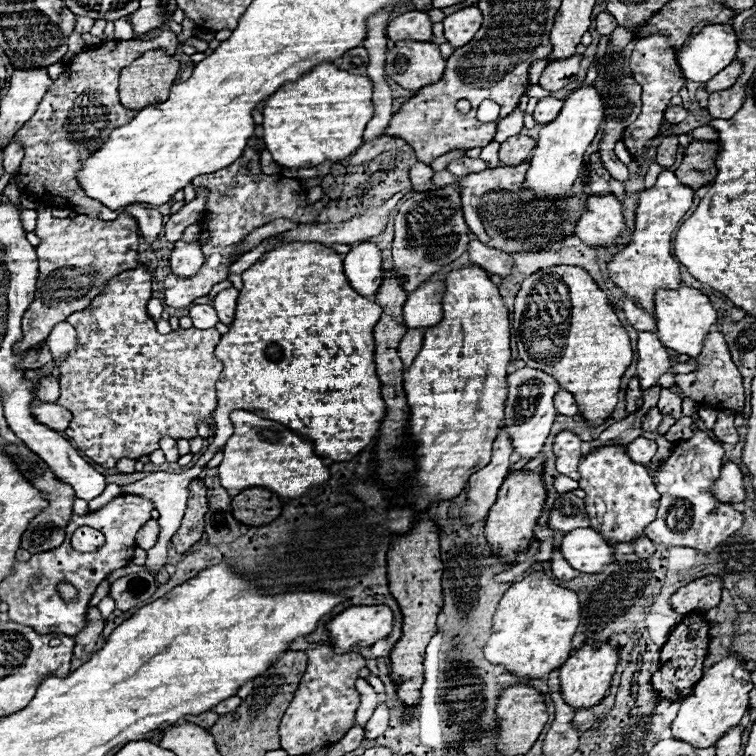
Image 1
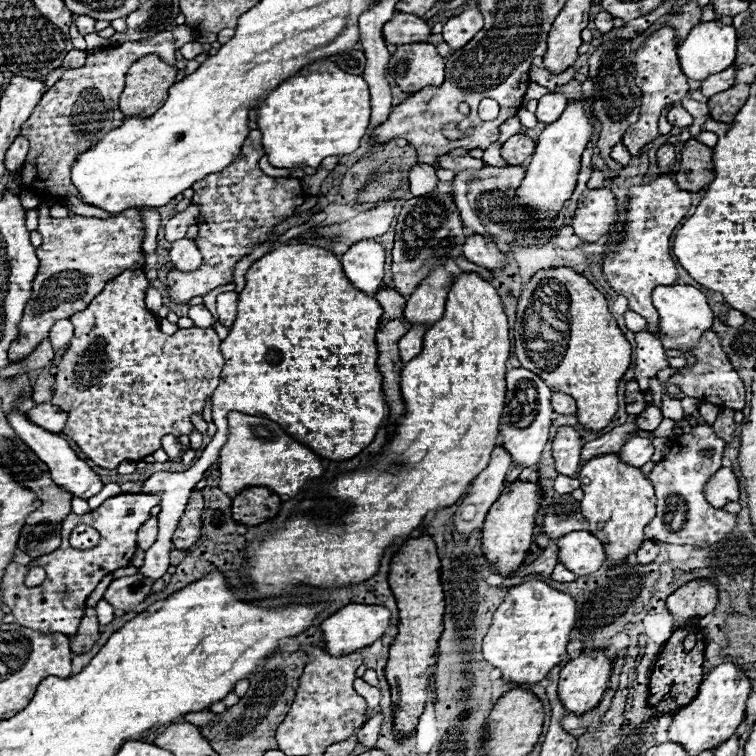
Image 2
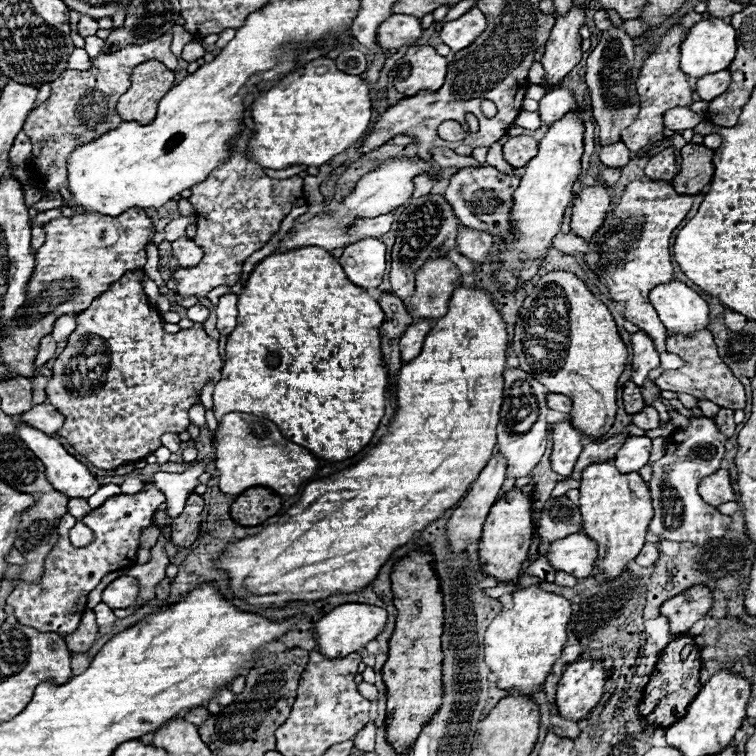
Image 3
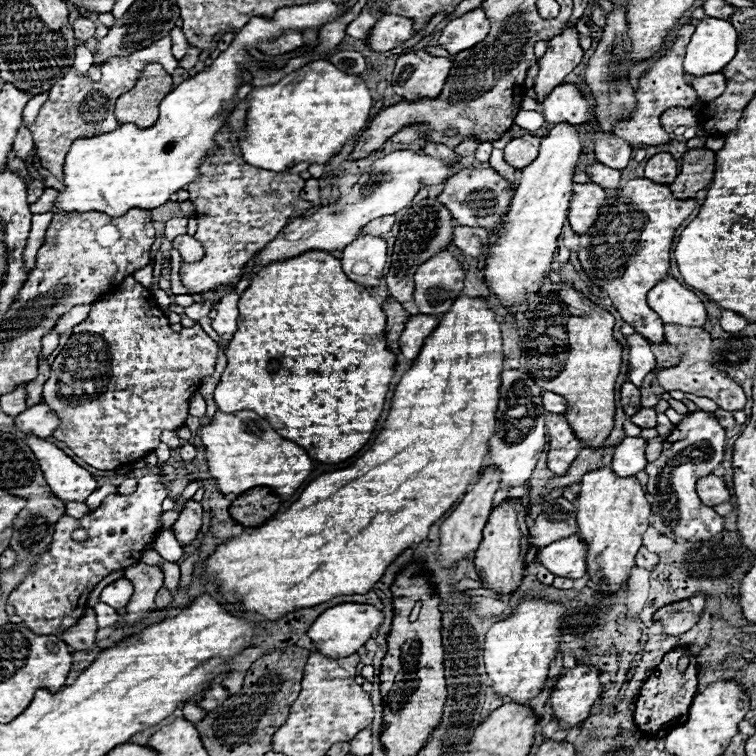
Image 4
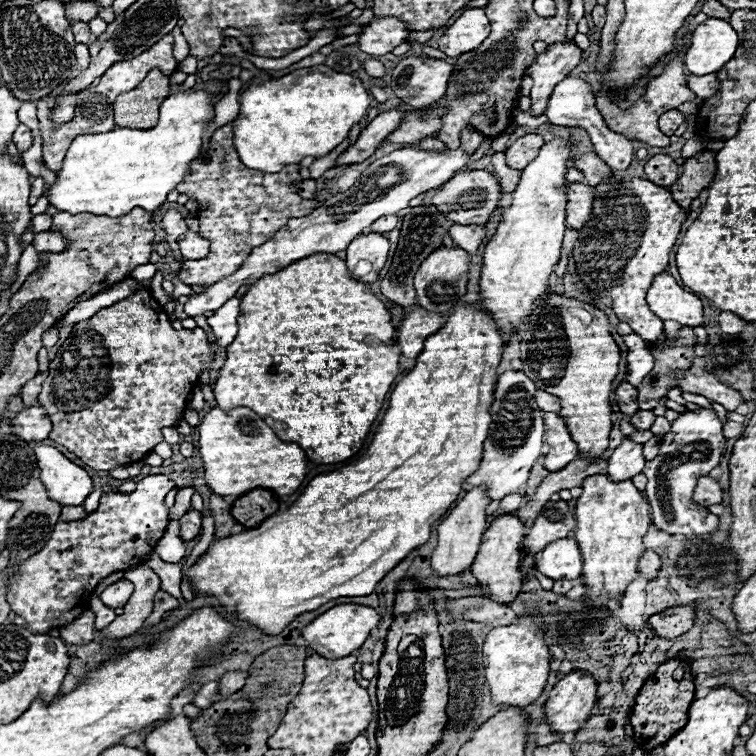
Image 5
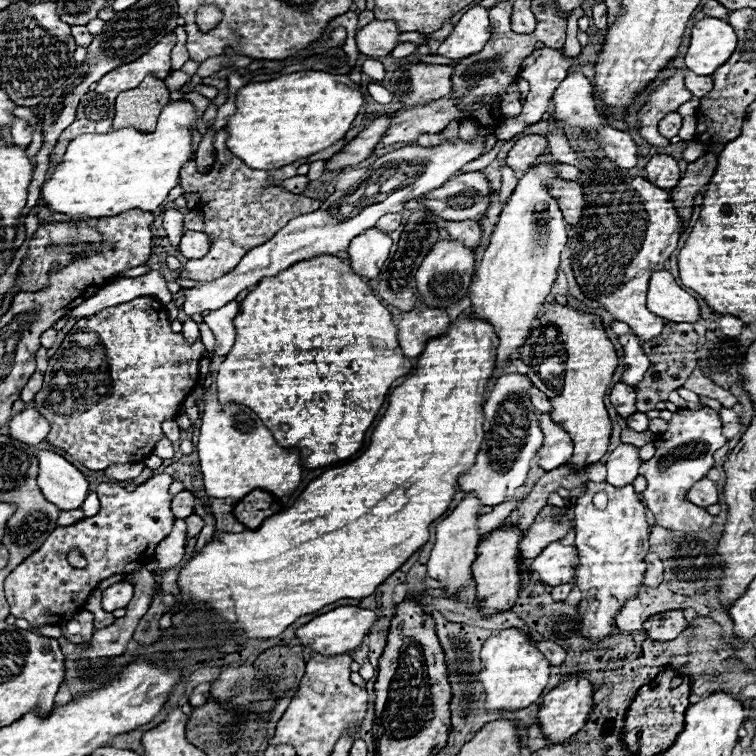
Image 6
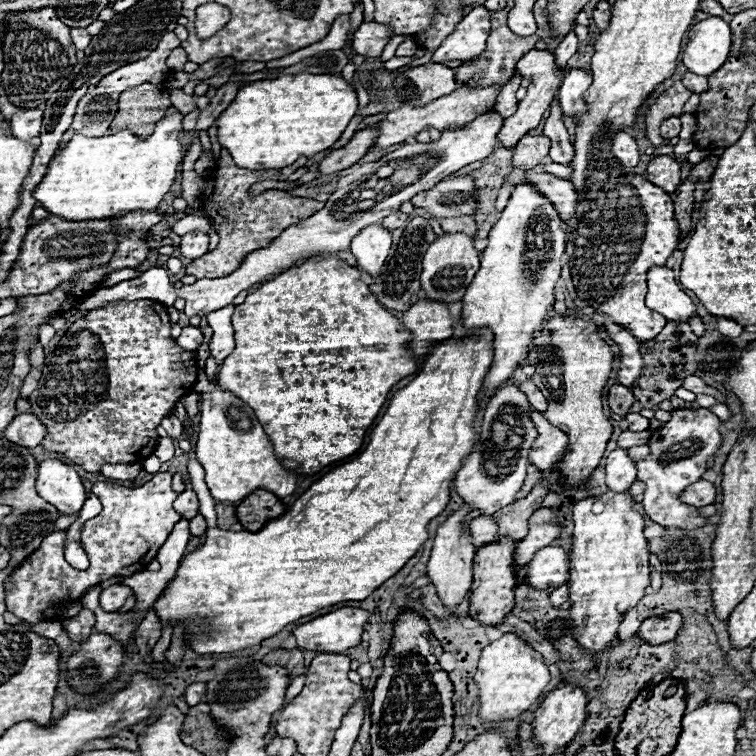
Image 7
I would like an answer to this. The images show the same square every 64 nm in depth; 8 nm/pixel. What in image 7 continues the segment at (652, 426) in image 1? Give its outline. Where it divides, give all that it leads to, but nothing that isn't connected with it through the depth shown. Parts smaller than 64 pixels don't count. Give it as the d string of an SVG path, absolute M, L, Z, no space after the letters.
M626 414L626 422L628 422L628 430L632 432L642 432L648 430L648 418L644 418L642 414Z

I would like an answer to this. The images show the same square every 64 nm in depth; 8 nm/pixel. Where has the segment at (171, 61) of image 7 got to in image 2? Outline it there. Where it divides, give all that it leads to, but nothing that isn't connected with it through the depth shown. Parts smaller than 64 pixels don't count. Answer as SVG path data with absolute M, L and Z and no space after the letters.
M186 24L174 28L174 36L176 36L176 46L178 46L178 48L184 46L186 42L192 42L192 40L194 40L194 32L192 32Z

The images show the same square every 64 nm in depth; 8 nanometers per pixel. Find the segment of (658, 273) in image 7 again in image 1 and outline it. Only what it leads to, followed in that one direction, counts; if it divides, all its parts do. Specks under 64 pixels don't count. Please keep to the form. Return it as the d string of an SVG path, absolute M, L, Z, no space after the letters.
M680 286L676 290L658 290L656 292L656 322L658 322L658 336L666 348L672 348L680 354L688 354L696 358L702 350L702 342L708 332L716 326L718 314L712 308L708 296L704 296L696 288Z

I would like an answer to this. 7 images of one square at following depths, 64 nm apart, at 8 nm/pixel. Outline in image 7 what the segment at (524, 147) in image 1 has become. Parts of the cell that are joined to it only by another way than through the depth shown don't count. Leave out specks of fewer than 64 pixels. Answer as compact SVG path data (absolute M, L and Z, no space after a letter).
M524 136L512 150L512 164L520 170L530 170L540 164L550 150L550 140L546 136Z

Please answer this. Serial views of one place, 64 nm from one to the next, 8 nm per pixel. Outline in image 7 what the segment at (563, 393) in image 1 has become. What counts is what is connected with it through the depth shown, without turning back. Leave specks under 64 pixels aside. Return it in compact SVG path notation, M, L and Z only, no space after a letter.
M526 380L526 382L522 382L520 384L520 390L528 396L528 400L530 400L530 404L534 406L534 410L538 410L538 412L546 412L546 408L548 408L548 402L546 402L546 398L542 396L542 392L534 386L534 382L532 380Z

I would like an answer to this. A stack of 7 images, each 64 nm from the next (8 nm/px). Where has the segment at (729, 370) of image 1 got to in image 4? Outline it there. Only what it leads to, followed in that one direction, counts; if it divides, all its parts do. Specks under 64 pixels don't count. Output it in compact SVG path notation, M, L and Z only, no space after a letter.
M666 326L666 344L668 346L674 346L680 350L682 354L682 360L676 368L664 368L658 372L656 380L658 384L666 390L666 392L672 392L672 390L682 390L686 394L694 394L694 396L706 396L710 400L714 400L720 408L724 410L742 410L744 404L746 404L746 396L742 392L742 388L722 370L718 370L714 364L712 364L712 338L710 334L704 330L704 328L672 328L672 326Z

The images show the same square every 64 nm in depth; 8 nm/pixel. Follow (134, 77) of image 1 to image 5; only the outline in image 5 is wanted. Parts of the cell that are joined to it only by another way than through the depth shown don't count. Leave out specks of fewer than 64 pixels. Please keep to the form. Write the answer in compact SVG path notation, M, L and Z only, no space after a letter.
M152 68L148 76L130 92L120 94L114 102L114 120L118 126L152 128L158 124L160 100L170 96L170 78Z

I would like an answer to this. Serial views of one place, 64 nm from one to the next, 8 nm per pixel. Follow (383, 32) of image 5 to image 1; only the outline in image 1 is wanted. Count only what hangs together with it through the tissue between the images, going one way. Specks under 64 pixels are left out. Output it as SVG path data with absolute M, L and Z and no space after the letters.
M412 10L388 24L388 38L398 40L422 40L428 42L432 38L432 20L426 12Z

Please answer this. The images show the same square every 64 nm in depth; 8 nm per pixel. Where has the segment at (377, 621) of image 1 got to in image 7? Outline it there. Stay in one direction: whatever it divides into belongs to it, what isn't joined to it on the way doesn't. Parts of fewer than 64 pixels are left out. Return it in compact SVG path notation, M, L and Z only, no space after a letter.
M338 608L294 628L292 634L304 650L338 654L360 644L368 620L370 612L362 608Z

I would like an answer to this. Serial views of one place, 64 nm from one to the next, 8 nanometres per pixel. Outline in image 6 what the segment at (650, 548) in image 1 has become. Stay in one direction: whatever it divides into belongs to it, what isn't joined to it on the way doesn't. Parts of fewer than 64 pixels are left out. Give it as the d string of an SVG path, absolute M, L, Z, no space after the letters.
M650 552L650 554L646 556L644 584L646 584L646 586L658 586L660 580L662 580L662 562L660 562L660 558L658 558L654 552Z

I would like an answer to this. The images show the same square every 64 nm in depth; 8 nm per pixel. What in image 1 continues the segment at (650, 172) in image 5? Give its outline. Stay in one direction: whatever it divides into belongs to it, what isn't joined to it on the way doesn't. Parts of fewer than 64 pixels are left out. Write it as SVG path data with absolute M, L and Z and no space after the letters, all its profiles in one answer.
M666 136L662 140L662 144L658 146L658 154L656 154L656 162L664 168L674 164L676 158L676 150L678 150L678 136Z

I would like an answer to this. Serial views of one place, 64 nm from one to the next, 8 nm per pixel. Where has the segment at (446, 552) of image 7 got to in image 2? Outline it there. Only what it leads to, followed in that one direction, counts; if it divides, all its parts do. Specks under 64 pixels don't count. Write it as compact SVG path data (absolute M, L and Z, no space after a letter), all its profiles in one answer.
M502 444L492 452L488 468L484 468L470 484L466 498L462 500L458 512L454 514L454 526L460 534L470 536L472 530L482 528L482 522L504 488L506 474L512 466L512 458Z

